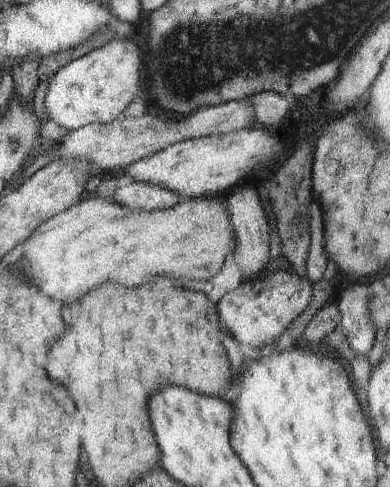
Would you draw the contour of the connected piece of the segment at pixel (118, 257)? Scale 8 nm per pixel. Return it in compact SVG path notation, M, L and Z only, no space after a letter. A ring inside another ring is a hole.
M91 195L81 198L77 204L33 230L19 260L21 272L29 276L47 298L61 300L65 304L79 300L89 290L107 282L109 272L111 282L121 286L141 286L153 276L201 282L210 280L221 270L225 258L234 254L237 248L227 205L224 195L181 199L174 207L163 210L131 210L117 204L111 197Z

